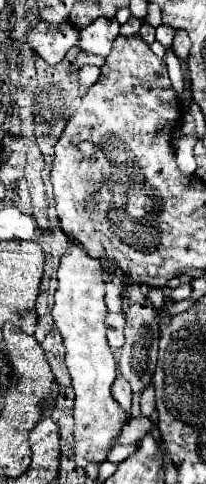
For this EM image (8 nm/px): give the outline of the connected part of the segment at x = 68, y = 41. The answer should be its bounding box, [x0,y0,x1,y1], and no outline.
[28,23,78,65]

